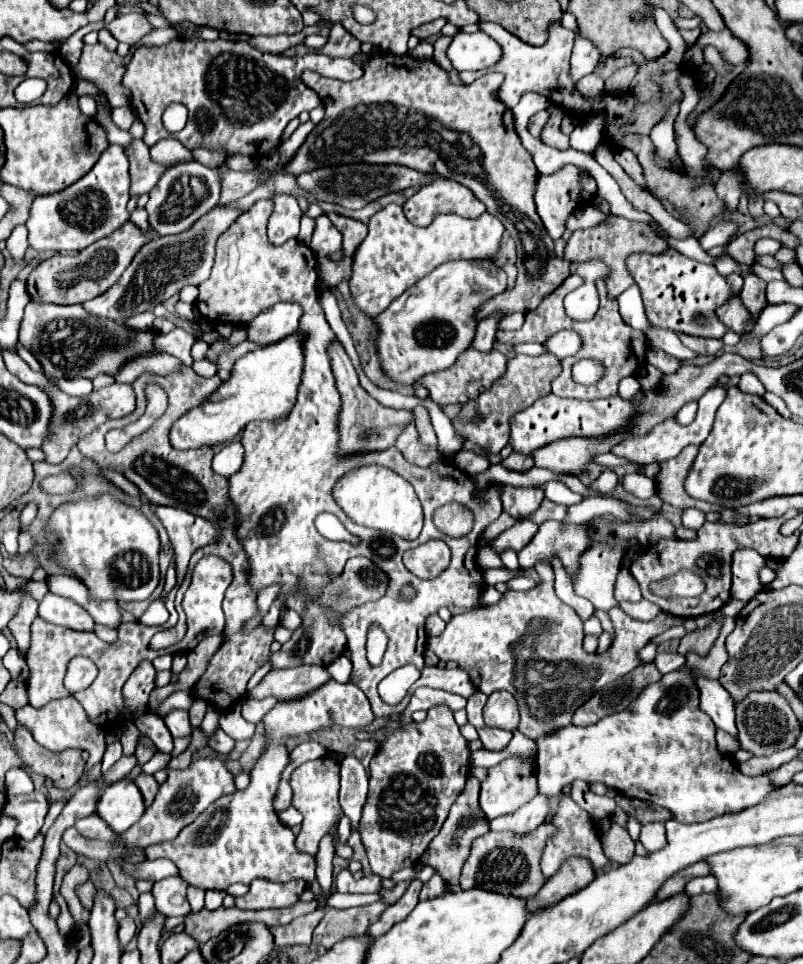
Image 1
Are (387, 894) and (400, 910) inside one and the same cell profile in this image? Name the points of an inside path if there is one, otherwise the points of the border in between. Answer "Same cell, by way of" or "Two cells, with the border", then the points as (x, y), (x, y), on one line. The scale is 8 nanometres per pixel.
Two cells, with the border (391, 905), (396, 903), (396, 901), (399, 901), (404, 896), (404, 893), (408, 890), (411, 881)

